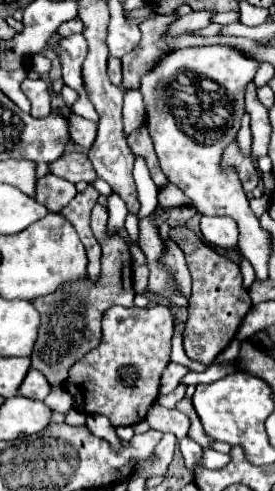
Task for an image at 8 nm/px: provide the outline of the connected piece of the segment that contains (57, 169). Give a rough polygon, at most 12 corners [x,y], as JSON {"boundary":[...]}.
{"boundary":[[63,153],[51,173],[91,183],[97,173],[85,153]]}

